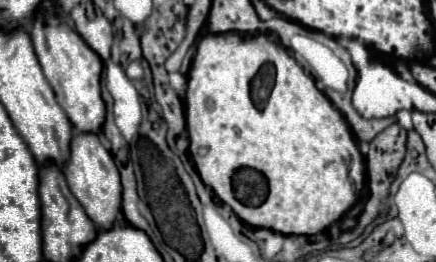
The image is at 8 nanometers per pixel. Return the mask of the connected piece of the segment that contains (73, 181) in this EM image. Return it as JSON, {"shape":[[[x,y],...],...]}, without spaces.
{"shape":[[[75,133],[71,139],[71,155],[63,167],[67,177],[67,185],[77,201],[83,205],[89,219],[95,227],[109,229],[117,221],[117,213],[121,209],[121,179],[117,167],[113,163],[111,153],[101,145],[95,133]]]}

